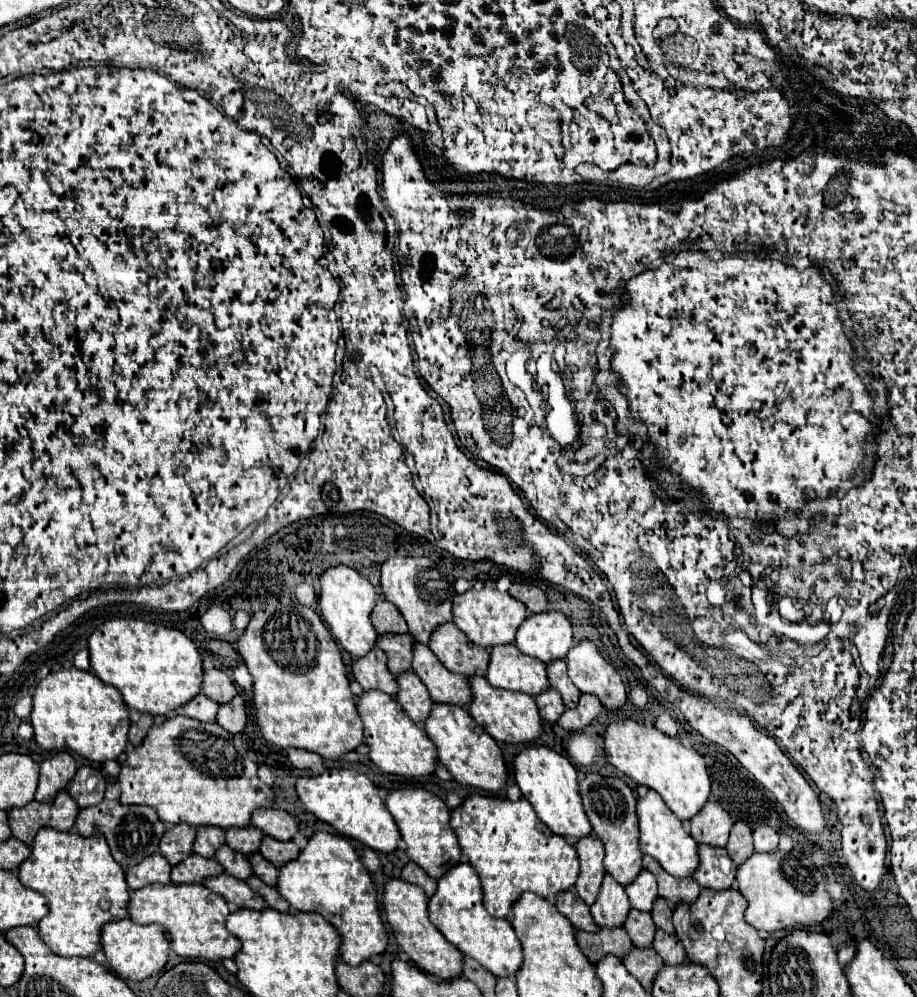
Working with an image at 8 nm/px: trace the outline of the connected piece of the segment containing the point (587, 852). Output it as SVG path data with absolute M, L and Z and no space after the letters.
M592 835L586 839L580 839L576 843L576 851L580 857L580 875L576 881L576 891L578 891L580 899L586 905L590 905L598 897L602 879L606 875L604 863L602 863L606 851L604 851L604 845Z

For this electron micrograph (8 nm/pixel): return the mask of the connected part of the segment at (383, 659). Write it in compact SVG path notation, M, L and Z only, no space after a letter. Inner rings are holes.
M376 647L366 657L354 661L354 665L352 665L354 679L362 685L364 691L378 689L378 691L388 693L390 697L396 697L398 683L392 677L392 673L388 671L388 665L386 663L388 663L386 653Z

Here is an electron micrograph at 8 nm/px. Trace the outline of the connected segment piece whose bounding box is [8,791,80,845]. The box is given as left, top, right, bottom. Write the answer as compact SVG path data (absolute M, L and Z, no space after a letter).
M60 791L50 805L40 805L32 801L24 809L12 809L10 815L10 829L16 839L20 839L26 845L32 845L34 835L42 827L54 827L58 831L70 831L74 827L74 819L78 817L78 803L70 799L66 791Z

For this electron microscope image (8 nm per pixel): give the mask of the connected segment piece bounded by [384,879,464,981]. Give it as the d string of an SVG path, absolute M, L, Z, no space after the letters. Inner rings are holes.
M390 879L384 885L384 913L388 927L392 929L398 945L402 951L416 963L422 971L440 977L442 981L458 979L462 975L462 953L446 941L446 937L430 923L428 911L426 911L428 897L418 885L404 883L402 879Z

